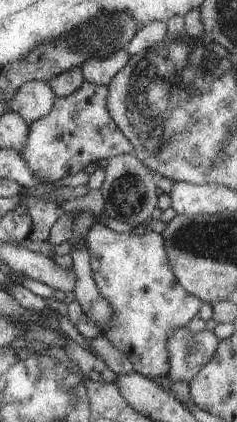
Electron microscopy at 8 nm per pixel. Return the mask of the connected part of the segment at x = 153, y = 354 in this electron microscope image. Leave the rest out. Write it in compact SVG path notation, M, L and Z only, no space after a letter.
M95 221L91 230L79 240L87 248L91 256L91 272L99 294L109 302L113 308L113 318L105 324L102 335L118 348L132 361L133 370L141 376L157 380L170 372L169 350L167 340L171 332L177 328L186 326L187 323L197 316L201 308L201 300L197 302L197 296L178 282L177 276L171 270L166 256L166 244L163 236L156 232L148 231L145 234L120 233L111 230L104 223Z

